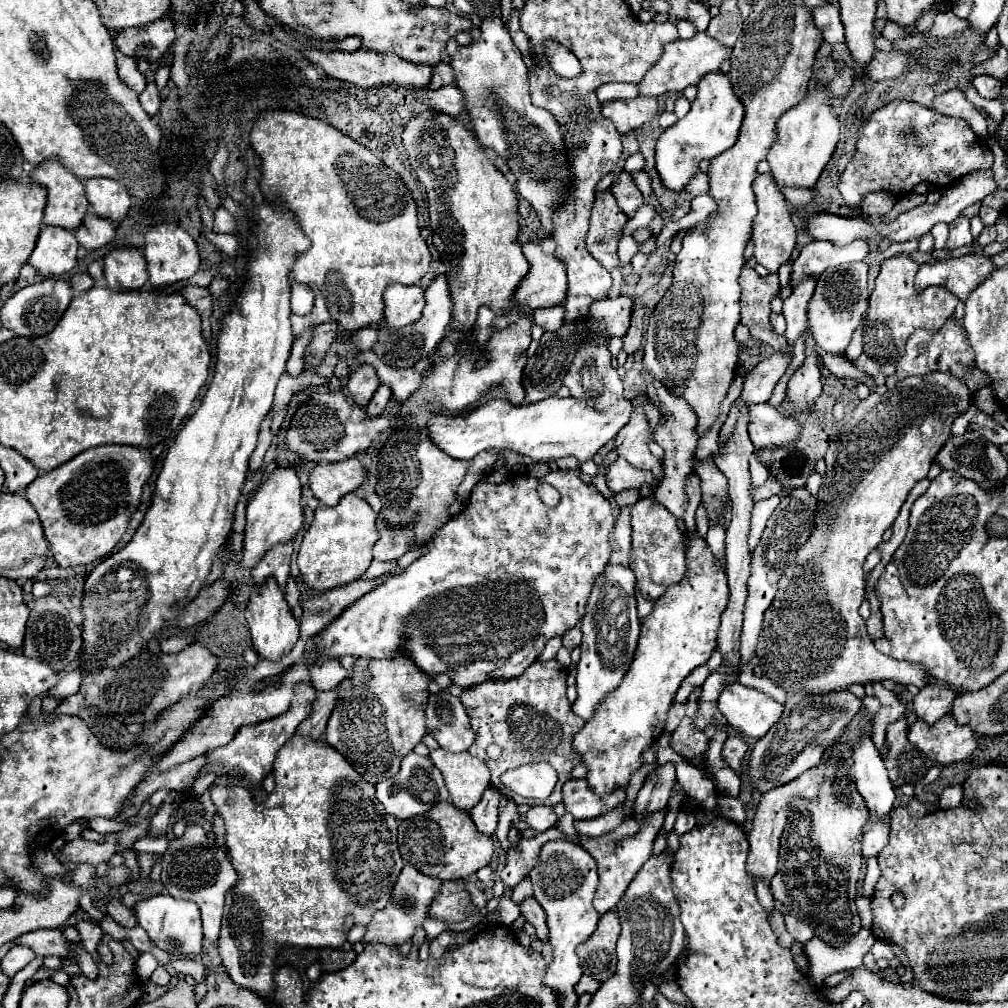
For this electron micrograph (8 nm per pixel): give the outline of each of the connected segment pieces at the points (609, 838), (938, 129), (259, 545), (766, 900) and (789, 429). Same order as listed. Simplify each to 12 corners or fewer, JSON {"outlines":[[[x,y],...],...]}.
{"outlines":[[[669,807],[579,837],[595,857],[593,907],[615,909],[651,857]],[[891,101],[859,131],[839,191],[899,197],[989,169],[963,119]],[[275,469],[247,503],[243,569],[303,525],[301,481]],[[757,883],[757,899],[767,915],[775,909],[775,899],[765,883]],[[769,403],[751,405],[755,449],[787,447],[801,425]]]}

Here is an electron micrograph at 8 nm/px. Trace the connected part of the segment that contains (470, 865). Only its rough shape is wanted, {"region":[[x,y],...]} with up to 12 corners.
{"region":[[451,803],[399,821],[399,853],[425,875],[467,879],[493,839]]}

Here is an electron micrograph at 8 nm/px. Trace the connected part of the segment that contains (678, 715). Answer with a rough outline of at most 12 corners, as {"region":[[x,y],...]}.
{"region":[[685,705],[669,709],[665,729],[673,731],[683,717]]}

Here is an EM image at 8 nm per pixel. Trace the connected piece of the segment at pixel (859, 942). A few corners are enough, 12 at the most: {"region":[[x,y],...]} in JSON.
{"region":[[869,929],[835,949],[813,937],[805,943],[813,989],[823,979],[863,965],[875,937]]}

